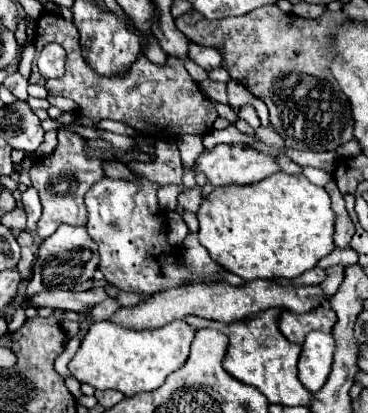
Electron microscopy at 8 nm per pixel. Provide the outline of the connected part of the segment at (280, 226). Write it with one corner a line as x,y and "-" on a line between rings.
277,172
257,184
247,186
223,186
215,188
199,206
199,242
207,248
209,256
227,272
241,276
243,280
271,280
271,278
295,278
311,270
323,256
327,256
333,244
335,214
325,188
311,184
303,174
291,176

